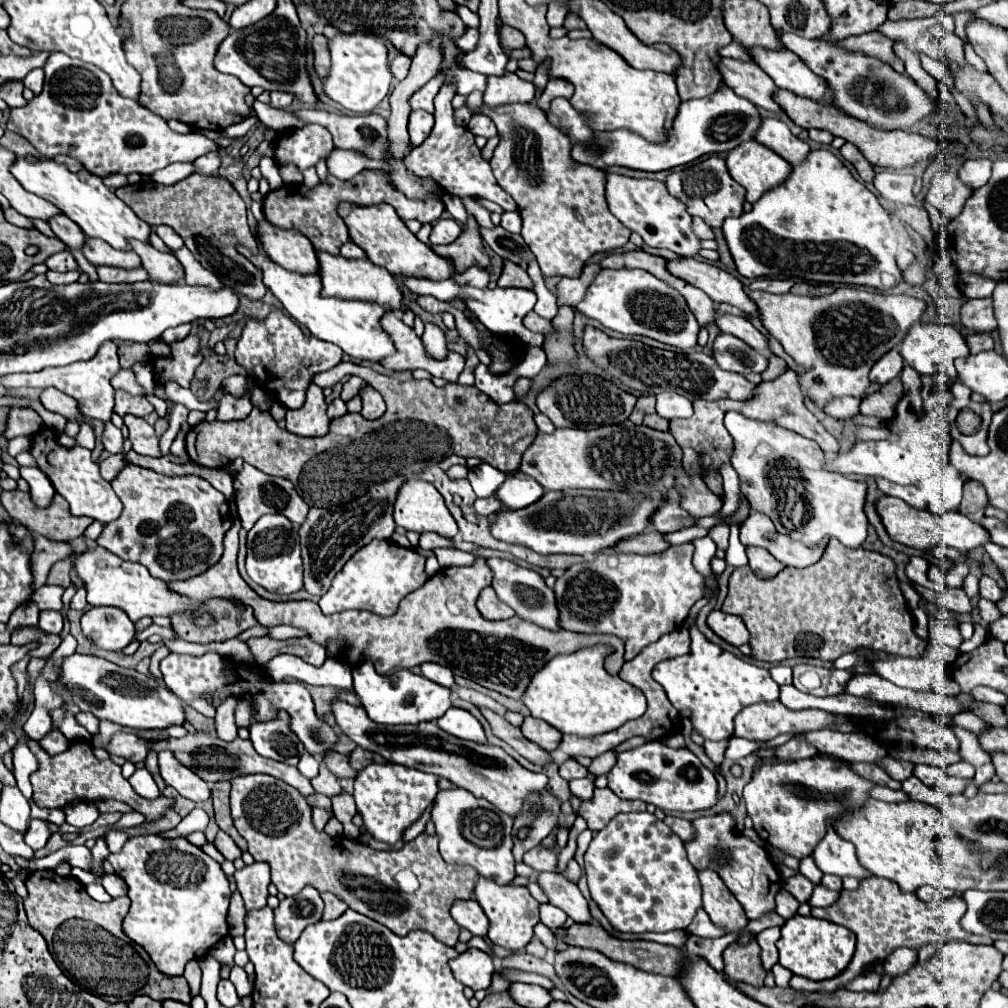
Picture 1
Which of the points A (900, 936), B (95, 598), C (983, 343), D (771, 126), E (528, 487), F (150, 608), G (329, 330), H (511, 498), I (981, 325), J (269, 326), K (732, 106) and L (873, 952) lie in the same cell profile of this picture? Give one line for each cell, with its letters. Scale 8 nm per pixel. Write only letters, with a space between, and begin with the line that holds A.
A L
B F
C
D
E H
G
I
J
K

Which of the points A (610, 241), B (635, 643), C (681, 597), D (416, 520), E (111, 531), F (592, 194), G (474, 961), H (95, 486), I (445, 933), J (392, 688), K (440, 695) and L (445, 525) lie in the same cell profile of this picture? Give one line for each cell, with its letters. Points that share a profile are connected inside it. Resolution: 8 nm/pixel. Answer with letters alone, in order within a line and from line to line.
A F
B C
D L
E
G
H
I
J K

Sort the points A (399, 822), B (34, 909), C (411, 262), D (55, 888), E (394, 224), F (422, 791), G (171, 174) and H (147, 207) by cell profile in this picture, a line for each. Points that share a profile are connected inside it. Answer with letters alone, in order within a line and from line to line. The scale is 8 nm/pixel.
A F
B D
C E
G
H

